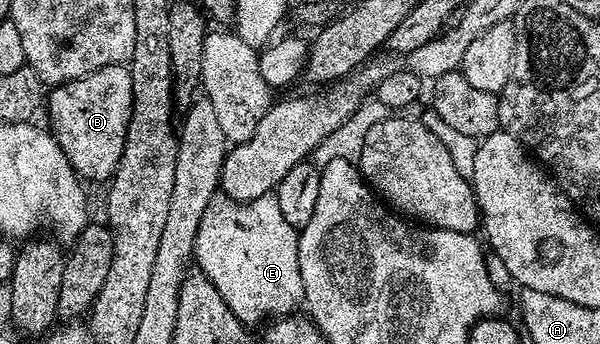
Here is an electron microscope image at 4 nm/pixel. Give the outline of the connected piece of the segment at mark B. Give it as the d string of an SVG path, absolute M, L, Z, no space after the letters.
M110 65L101 67L101 71L93 71L81 79L67 81L63 85L54 86L45 97L45 113L51 120L49 132L56 143L65 151L71 166L84 182L106 182L115 174L119 160L125 147L125 139L129 131L129 119L133 107L133 79L127 65Z

